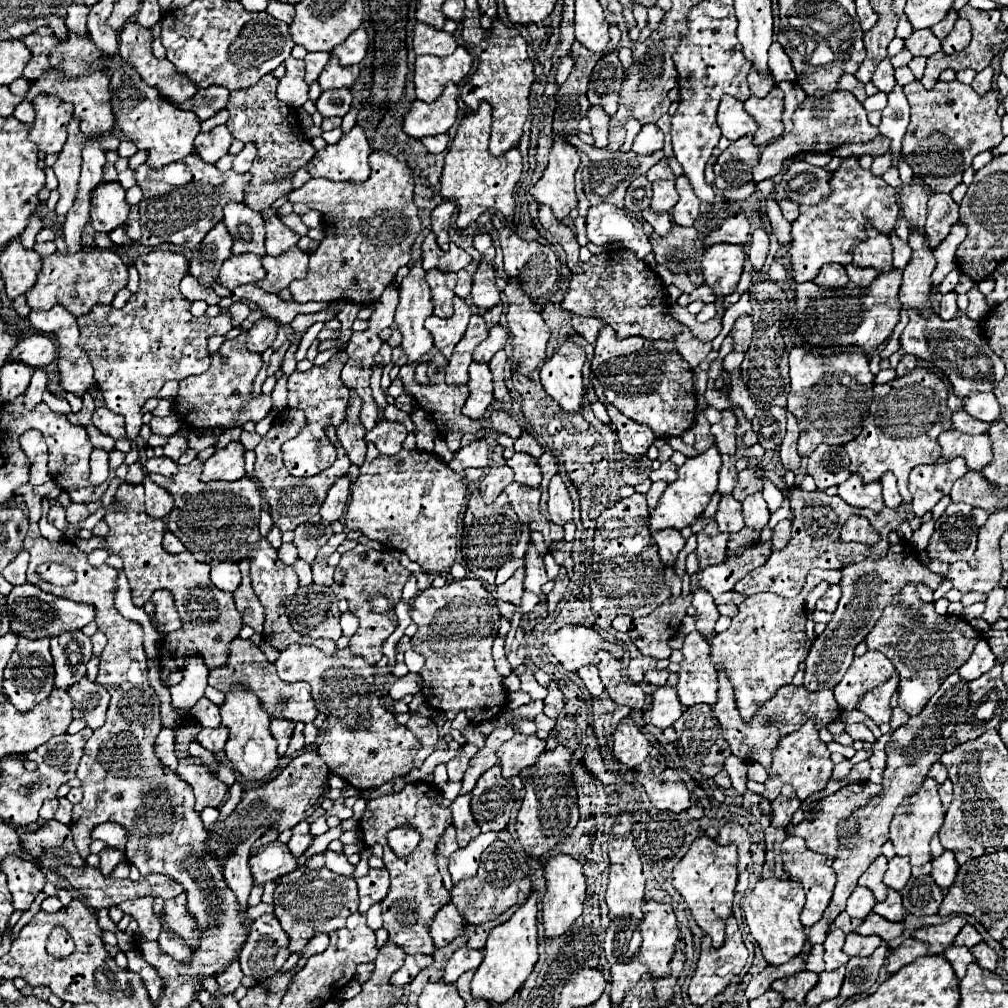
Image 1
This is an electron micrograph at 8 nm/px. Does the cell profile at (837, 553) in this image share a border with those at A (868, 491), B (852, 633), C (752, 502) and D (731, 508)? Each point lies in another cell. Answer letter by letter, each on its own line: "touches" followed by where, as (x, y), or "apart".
A: touches (859, 507)
B: touches (869, 558)
C: touches (750, 495)
D: touches (736, 499)

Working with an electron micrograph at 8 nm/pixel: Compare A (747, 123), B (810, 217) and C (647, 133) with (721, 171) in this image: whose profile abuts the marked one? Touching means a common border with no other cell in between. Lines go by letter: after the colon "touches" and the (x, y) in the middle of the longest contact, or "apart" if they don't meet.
A: touches (742, 135)
B: apart
C: apart

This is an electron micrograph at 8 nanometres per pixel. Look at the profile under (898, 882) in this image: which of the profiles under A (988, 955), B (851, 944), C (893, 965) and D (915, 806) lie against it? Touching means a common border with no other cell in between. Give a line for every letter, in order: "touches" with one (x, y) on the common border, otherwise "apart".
A: apart
B: apart
C: apart
D: touches (905, 858)

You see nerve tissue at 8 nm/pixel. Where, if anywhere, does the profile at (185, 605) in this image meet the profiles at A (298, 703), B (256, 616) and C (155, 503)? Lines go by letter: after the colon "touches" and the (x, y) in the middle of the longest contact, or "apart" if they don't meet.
A: touches (226, 656)
B: touches (237, 609)
C: touches (145, 506)

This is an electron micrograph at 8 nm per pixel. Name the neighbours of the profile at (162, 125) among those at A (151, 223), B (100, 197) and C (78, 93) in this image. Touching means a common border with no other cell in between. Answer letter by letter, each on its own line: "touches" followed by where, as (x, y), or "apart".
A: touches (169, 163)
B: apart
C: touches (110, 101)

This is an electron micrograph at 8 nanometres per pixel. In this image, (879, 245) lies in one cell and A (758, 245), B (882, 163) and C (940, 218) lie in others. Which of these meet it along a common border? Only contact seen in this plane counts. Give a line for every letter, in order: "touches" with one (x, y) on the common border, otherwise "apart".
A: apart
B: apart
C: apart

